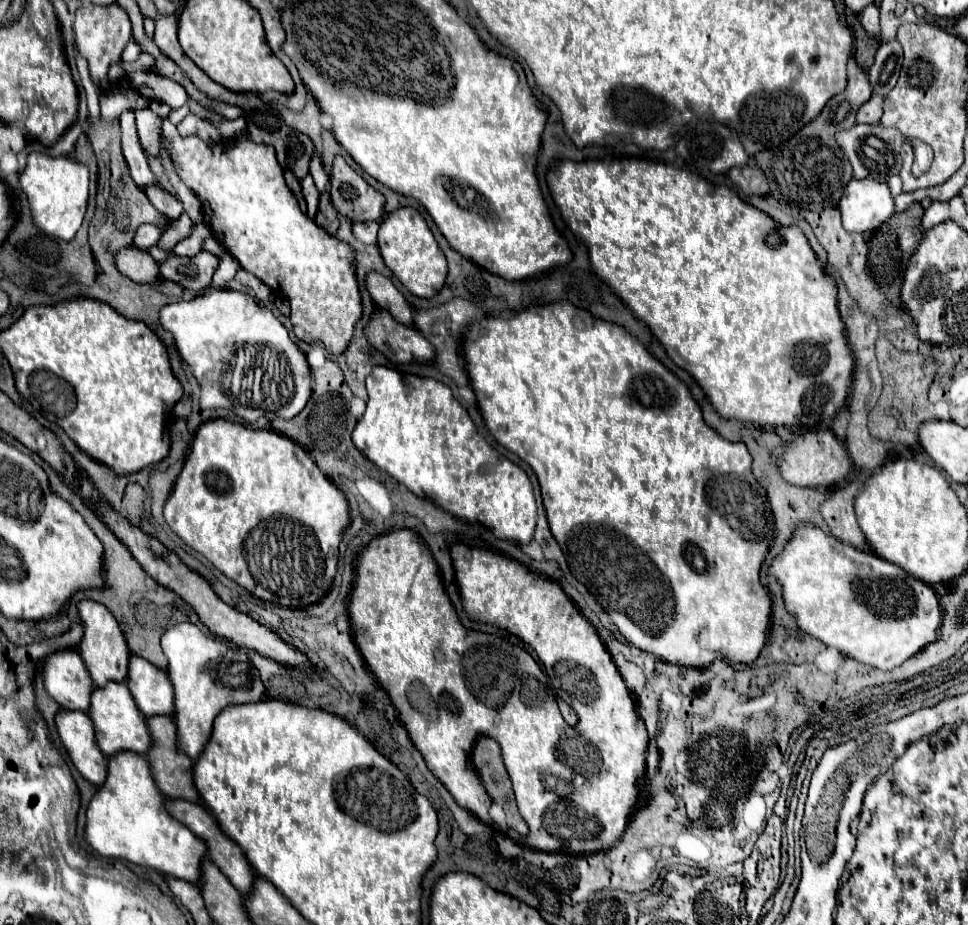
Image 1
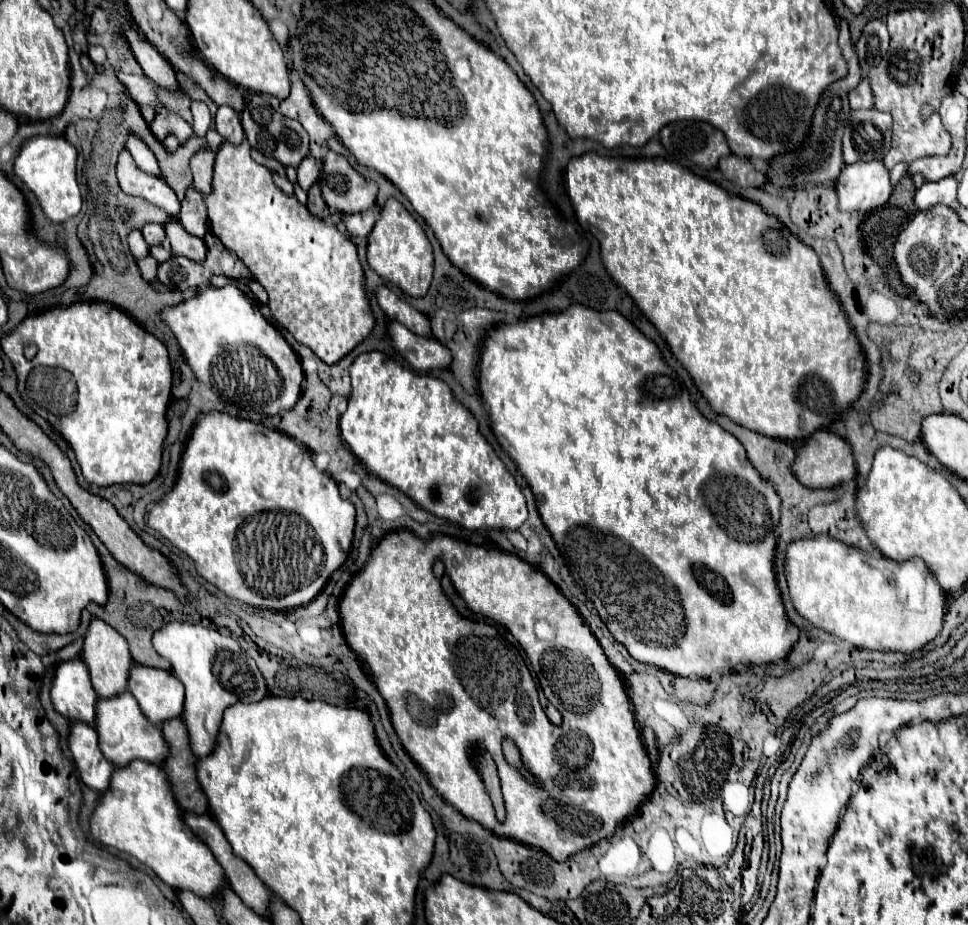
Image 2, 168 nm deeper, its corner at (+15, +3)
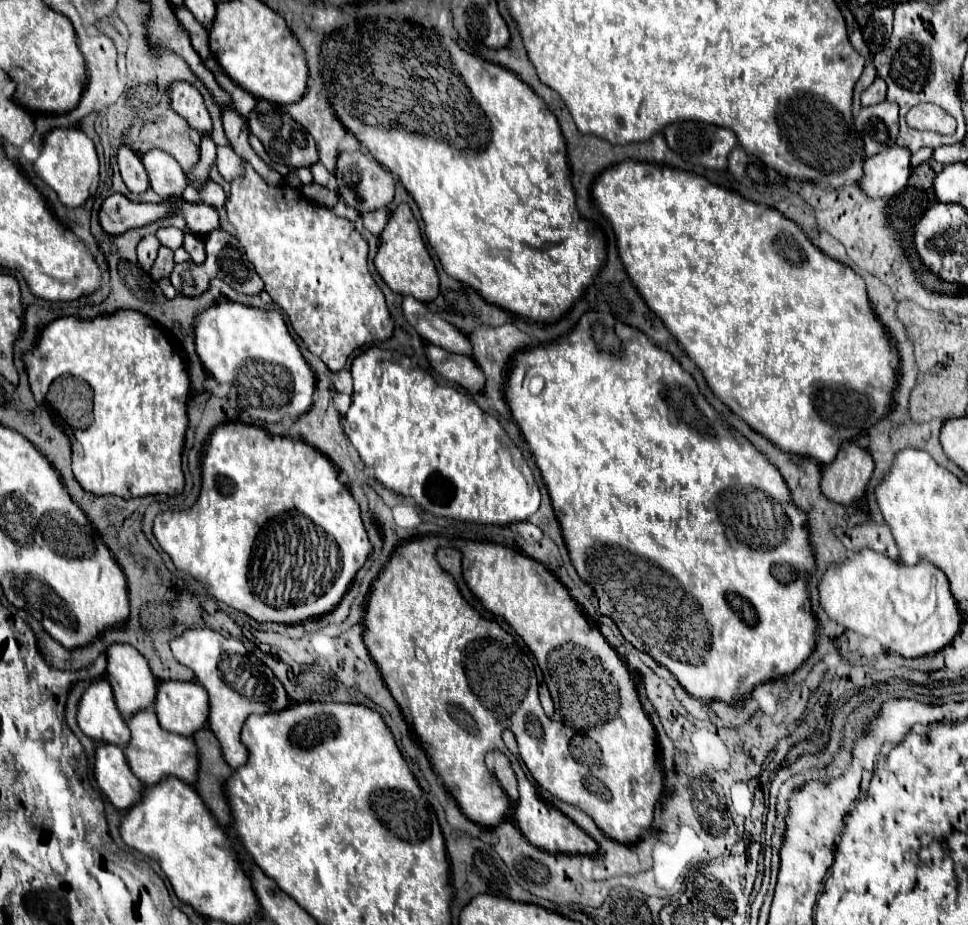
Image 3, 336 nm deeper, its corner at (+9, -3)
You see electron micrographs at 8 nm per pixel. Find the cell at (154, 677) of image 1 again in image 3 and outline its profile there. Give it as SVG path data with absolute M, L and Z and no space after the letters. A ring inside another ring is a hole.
M167 680L159 684L155 714L159 724L175 734L193 736L207 726L209 694L199 682Z

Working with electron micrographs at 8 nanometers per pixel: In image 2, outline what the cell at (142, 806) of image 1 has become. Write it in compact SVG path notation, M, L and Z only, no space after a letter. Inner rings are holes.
M133 760L127 766L115 768L109 788L95 804L91 836L105 846L131 854L175 890L189 890L201 898L211 898L225 886L223 868L207 844L183 824L177 802L169 798L169 782L165 782L161 766Z

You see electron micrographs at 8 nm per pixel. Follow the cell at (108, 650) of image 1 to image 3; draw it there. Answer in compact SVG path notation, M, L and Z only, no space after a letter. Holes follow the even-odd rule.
M113 644L109 646L109 652L107 652L107 674L105 678L109 680L113 692L115 692L115 702L117 702L117 708L119 712L129 718L129 716L135 716L137 712L145 710L145 708L151 708L153 706L153 700L157 696L157 684L159 680L155 678L155 674L151 672L147 660L143 660L143 654L129 646L129 644Z

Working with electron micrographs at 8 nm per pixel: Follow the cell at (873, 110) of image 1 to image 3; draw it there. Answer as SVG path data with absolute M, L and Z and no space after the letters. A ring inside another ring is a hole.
M875 78L875 82L861 94L861 104L863 106L871 106L871 104L877 104L877 102L883 102L885 100L885 92L887 92L887 84L883 78Z

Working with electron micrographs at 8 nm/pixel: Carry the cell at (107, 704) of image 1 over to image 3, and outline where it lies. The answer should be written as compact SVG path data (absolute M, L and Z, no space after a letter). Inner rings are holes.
M151 708L127 718L127 726L131 730L131 742L125 748L125 756L127 756L127 762L133 770L133 774L145 786L155 786L167 776L175 776L187 784L195 784L197 772L199 772L199 748L193 738L163 730L159 726L155 710L151 710Z

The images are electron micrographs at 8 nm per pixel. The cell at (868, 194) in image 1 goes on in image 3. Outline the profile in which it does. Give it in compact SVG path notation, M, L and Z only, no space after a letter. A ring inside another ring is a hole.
M889 146L883 152L869 156L863 164L865 176L861 188L867 196L893 196L905 188L911 174L911 152L905 146Z

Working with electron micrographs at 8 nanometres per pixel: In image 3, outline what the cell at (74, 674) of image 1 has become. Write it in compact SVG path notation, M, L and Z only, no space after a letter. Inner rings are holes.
M101 678L99 682L93 682L85 690L79 702L77 722L83 734L95 742L115 744L119 748L125 748L131 740L127 722L117 710L111 684L105 678Z

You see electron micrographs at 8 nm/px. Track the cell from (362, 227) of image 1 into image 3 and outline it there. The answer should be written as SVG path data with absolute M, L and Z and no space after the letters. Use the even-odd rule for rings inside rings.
M383 208L383 210L375 210L375 212L363 214L363 224L365 224L365 228L367 228L371 234L379 236L379 234L383 232L385 224L387 224L387 218L389 218L389 210Z

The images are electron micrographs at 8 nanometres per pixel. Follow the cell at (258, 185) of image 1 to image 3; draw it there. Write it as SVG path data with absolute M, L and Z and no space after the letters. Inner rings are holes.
M245 164L245 176L233 180L231 196L227 202L229 222L237 228L237 240L245 248L247 258L265 282L265 292L281 306L295 332L303 338L307 348L317 354L329 370L343 370L351 352L367 342L383 342L393 336L393 318L387 310L385 296L375 284L367 268L367 240L357 232L353 222L337 216L331 208L311 204L295 188L269 186L253 168Z

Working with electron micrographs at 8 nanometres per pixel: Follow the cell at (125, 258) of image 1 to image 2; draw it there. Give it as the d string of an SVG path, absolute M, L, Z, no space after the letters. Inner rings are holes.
M145 256L141 260L137 260L137 266L141 270L141 276L145 280L153 280L155 274L157 274L157 260L153 256Z

